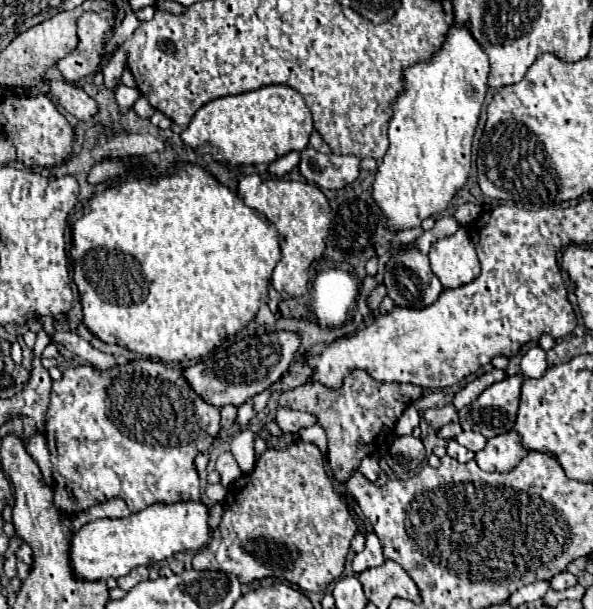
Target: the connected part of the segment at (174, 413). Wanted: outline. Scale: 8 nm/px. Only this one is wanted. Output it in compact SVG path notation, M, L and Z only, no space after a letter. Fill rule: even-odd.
M148 358L140 360L130 360L126 364L116 364L114 368L108 370L98 370L94 366L74 366L66 368L62 372L62 380L52 382L52 392L50 392L50 406L46 412L46 442L50 450L50 462L54 468L54 504L62 516L76 516L82 510L88 510L90 506L102 504L112 498L122 498L132 512L140 512L152 504L176 504L176 502L200 502L200 478L194 466L194 458L198 452L204 452L212 446L214 438L220 432L220 410L206 400L202 400L188 380L184 378L180 368L168 368L164 362L152 362Z

